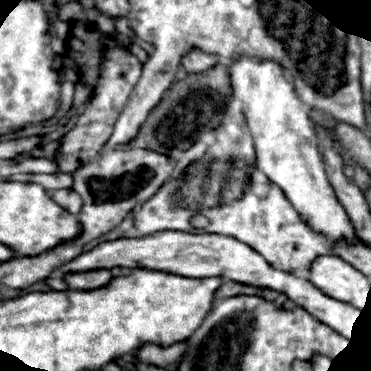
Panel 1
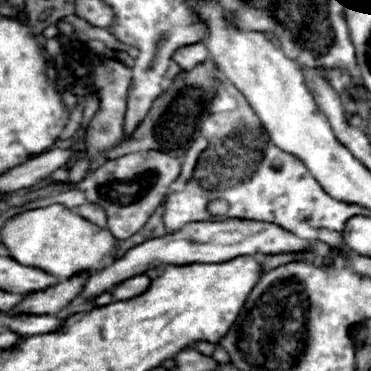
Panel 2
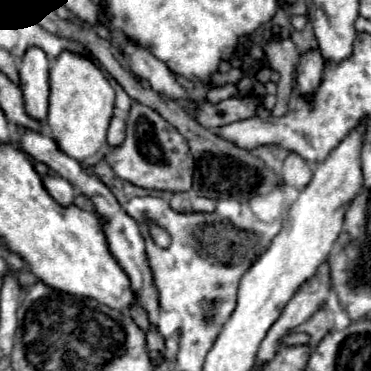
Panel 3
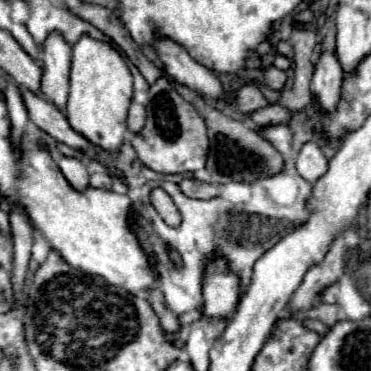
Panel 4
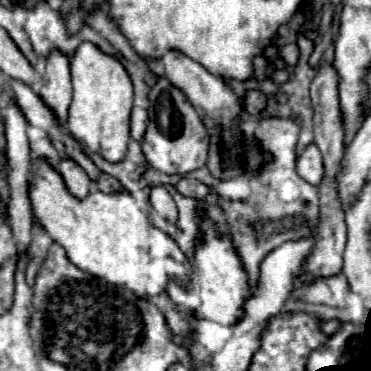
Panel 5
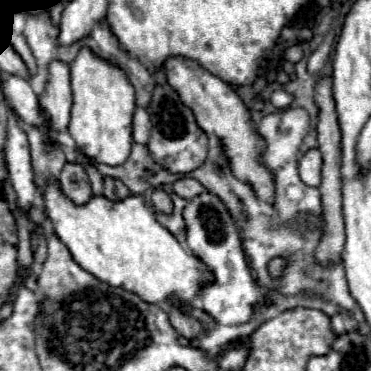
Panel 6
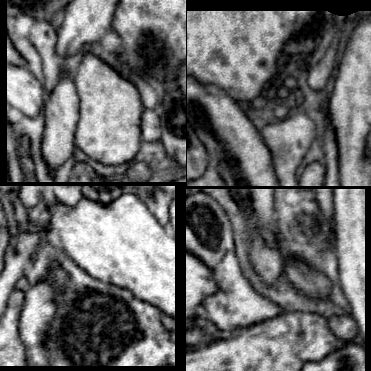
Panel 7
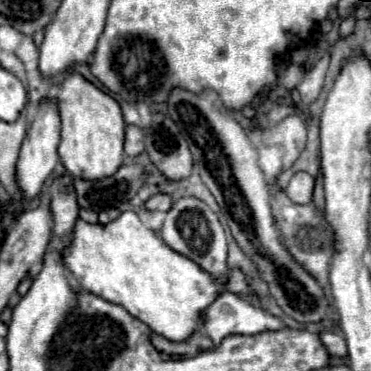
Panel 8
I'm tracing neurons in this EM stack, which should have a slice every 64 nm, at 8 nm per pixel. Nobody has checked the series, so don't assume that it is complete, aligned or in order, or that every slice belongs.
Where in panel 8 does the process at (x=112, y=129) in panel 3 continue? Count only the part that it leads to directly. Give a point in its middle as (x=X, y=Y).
(x=135, y=141)

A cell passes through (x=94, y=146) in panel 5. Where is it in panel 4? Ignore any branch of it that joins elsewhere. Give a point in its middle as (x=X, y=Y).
(x=101, y=85)

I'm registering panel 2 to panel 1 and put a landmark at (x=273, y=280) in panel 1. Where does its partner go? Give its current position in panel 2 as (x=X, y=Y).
(x=305, y=249)

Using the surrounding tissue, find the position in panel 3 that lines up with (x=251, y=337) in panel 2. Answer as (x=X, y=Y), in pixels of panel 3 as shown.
(x=49, y=315)

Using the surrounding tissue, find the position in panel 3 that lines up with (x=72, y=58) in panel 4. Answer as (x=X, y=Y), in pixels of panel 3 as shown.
(x=53, y=81)

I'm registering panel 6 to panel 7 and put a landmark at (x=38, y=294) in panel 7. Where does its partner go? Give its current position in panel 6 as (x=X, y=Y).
(x=49, y=300)

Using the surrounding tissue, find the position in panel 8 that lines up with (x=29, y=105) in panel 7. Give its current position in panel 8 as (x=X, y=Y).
(x=12, y=113)

